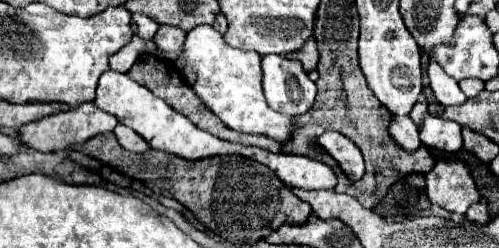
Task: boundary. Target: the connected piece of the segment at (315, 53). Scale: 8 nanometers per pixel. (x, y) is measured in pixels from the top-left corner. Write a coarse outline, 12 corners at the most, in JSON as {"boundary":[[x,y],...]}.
{"boundary":[[309,38],[301,50],[287,54],[299,60],[307,72],[317,68],[319,50],[315,38]]}

